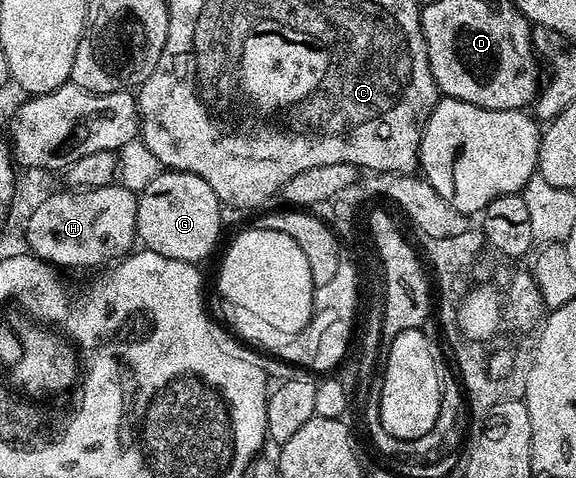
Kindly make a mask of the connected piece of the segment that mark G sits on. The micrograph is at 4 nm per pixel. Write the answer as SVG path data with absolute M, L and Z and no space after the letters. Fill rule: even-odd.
M165 169L139 191L136 200L136 237L145 250L153 250L174 260L200 264L220 238L220 210L220 197L214 188L210 188L210 184L206 184L206 180L202 180L202 176L194 176L185 170Z

